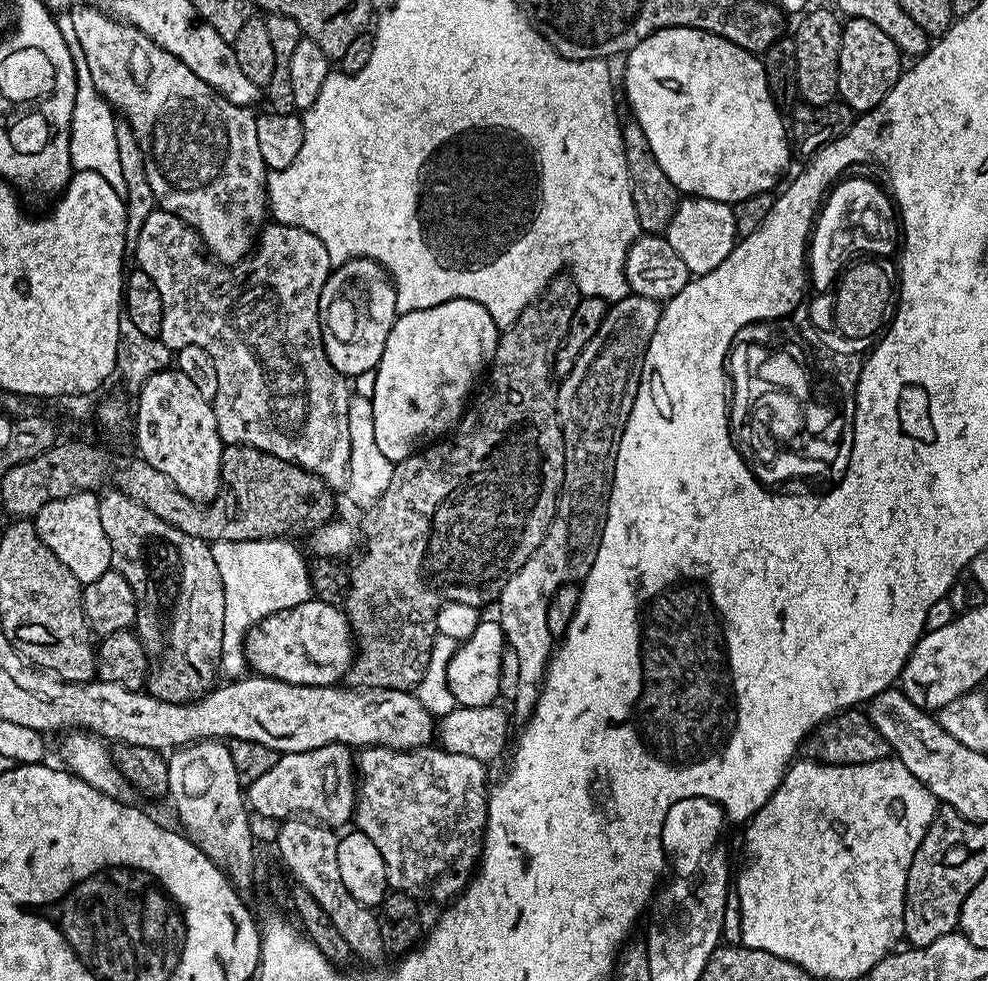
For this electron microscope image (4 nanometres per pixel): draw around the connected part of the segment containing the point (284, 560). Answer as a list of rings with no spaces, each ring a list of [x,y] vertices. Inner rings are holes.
[[[270,538],[256,541],[215,541],[212,544],[214,562],[222,576],[225,595],[222,654],[220,669],[228,678],[240,678],[247,671],[244,639],[249,629],[266,617],[292,609],[311,597],[309,565],[299,550],[288,539]]]

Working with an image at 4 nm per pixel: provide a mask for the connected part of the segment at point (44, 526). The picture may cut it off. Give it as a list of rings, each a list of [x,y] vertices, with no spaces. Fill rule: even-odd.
[[[95,491],[75,492],[61,500],[42,506],[35,513],[34,523],[44,545],[55,554],[58,562],[80,580],[81,585],[102,578],[112,568],[112,551],[100,517],[100,496]]]

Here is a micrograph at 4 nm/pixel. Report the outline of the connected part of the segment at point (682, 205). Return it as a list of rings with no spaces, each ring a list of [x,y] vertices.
[[[701,196],[684,198],[677,203],[674,218],[668,223],[666,238],[674,254],[686,262],[693,277],[704,276],[710,270],[722,266],[722,262],[726,262],[729,254],[736,249],[738,233],[732,209],[733,205],[714,202]]]

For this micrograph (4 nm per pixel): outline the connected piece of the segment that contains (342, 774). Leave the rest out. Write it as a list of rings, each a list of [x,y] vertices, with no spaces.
[[[347,744],[281,753],[269,773],[247,785],[246,802],[251,811],[277,821],[300,815],[334,830],[347,827],[355,815],[355,761]]]

